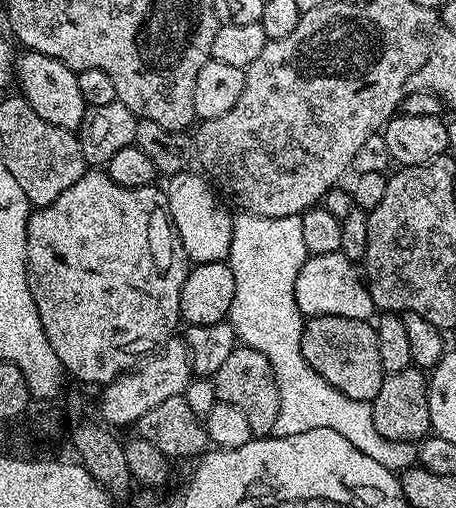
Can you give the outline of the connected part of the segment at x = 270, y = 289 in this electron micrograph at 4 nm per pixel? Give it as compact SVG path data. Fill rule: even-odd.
M242 211L233 217L233 239L227 261L233 271L235 290L229 320L236 338L253 351L261 351L273 367L277 379L279 406L277 423L273 423L276 437L301 435L301 431L314 431L316 427L329 427L337 435L349 439L357 451L381 463L392 471L412 468L419 457L414 444L409 441L390 441L373 424L373 411L366 401L349 399L337 387L325 383L301 355L301 335L305 316L298 309L294 297L294 284L298 272L309 254L301 236L301 216L266 217Z

